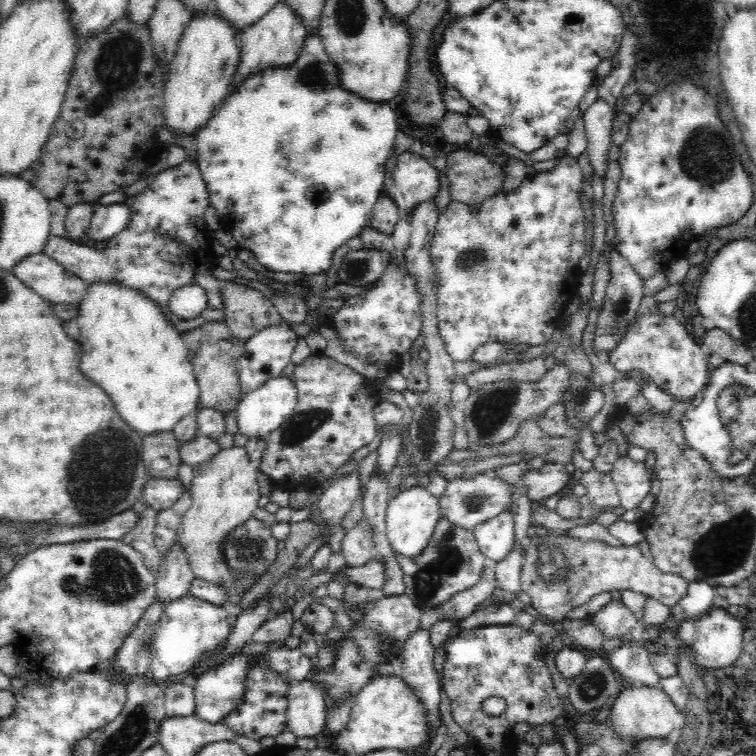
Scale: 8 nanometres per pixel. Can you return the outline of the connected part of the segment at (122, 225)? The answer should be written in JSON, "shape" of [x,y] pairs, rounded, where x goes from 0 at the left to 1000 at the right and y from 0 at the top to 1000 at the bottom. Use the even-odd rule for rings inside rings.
{"shape":[[[167,265],[144,271],[128,271],[115,307],[118,320],[134,324],[172,299],[175,279]]]}

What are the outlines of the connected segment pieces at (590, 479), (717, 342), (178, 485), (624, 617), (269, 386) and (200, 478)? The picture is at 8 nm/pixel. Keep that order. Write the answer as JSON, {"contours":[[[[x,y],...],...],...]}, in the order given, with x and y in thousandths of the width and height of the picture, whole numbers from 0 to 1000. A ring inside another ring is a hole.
{"contours":[[[[786,619],[778,620],[769,630],[769,639],[776,646],[776,656],[783,668],[795,673],[799,669],[817,669],[816,646],[806,624]]],[[[946,433],[934,437],[930,450],[935,467],[947,466],[960,479],[987,483],[996,478],[997,463],[979,454],[976,448],[971,448],[954,434]]],[[[198,626],[189,646],[188,659],[200,672],[212,677],[212,675],[225,672],[241,653],[246,652],[243,639],[235,628],[214,632],[206,630],[205,626]]],[[[810,792],[780,817],[798,843],[828,841],[845,820],[823,792]]],[[[368,497],[352,503],[349,508],[344,509],[336,517],[329,519],[320,525],[315,537],[312,537],[312,548],[315,549],[315,567],[316,571],[324,574],[329,579],[351,579],[373,562],[378,552],[392,541],[393,537],[393,512],[381,497]]],[[[312,587],[291,593],[291,598],[286,598],[283,606],[257,615],[249,651],[253,672],[242,684],[239,697],[233,701],[235,718],[246,724],[257,762],[292,778],[299,786],[298,796],[312,804],[320,799],[321,786],[315,782],[310,765],[299,749],[292,720],[299,704],[333,685],[335,675],[341,671],[341,624],[341,616],[333,611],[324,590]]]]}

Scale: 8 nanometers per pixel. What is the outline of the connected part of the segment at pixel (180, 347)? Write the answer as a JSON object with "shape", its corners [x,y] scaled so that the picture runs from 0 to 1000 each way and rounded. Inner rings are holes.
{"shape":[[[156,369],[123,373],[114,378],[102,402],[102,429],[106,434],[103,455],[108,455],[111,463],[106,484],[108,492],[143,519],[157,550],[187,577],[212,569],[229,569],[241,550],[263,542],[265,513],[239,439],[190,386],[167,378]]]}

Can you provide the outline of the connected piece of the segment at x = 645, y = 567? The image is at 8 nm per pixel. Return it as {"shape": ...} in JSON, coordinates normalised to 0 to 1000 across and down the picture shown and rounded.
{"shape":[[[742,700],[724,701],[724,708],[714,710],[710,706],[698,710],[698,717],[690,721],[690,746],[688,747],[689,783],[701,788],[705,804],[720,812],[725,820],[742,823],[747,810],[772,799],[786,784],[800,780],[839,780],[849,783],[860,792],[874,796],[881,802],[892,802],[897,794],[910,783],[911,770],[889,758],[876,757],[865,745],[865,734],[860,728],[860,718],[854,712],[843,720],[825,724],[812,724],[794,714],[767,714],[749,706]]]}

